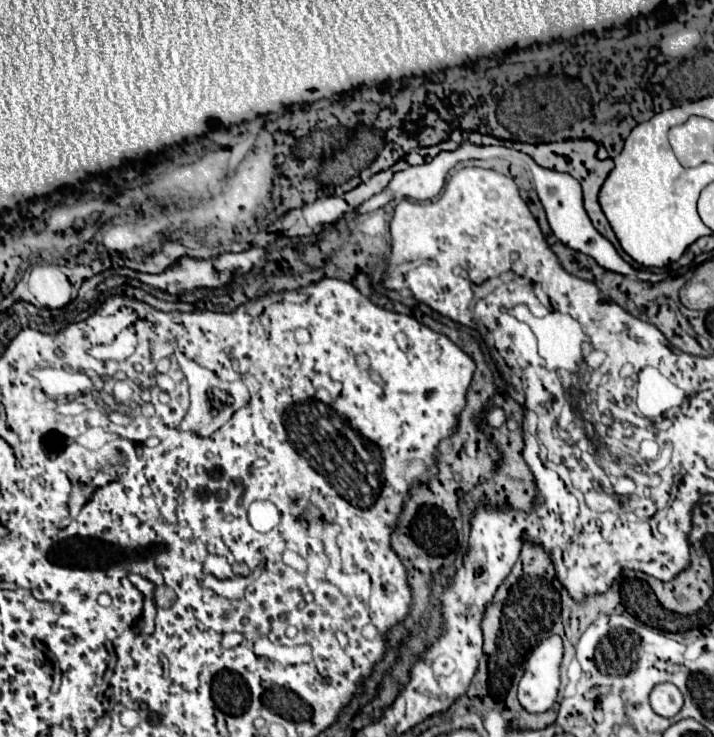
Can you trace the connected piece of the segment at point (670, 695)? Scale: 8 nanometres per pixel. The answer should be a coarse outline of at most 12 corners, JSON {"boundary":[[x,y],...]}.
{"boundary":[[663,682],[651,690],[649,702],[657,714],[675,716],[683,694],[675,684]]}

